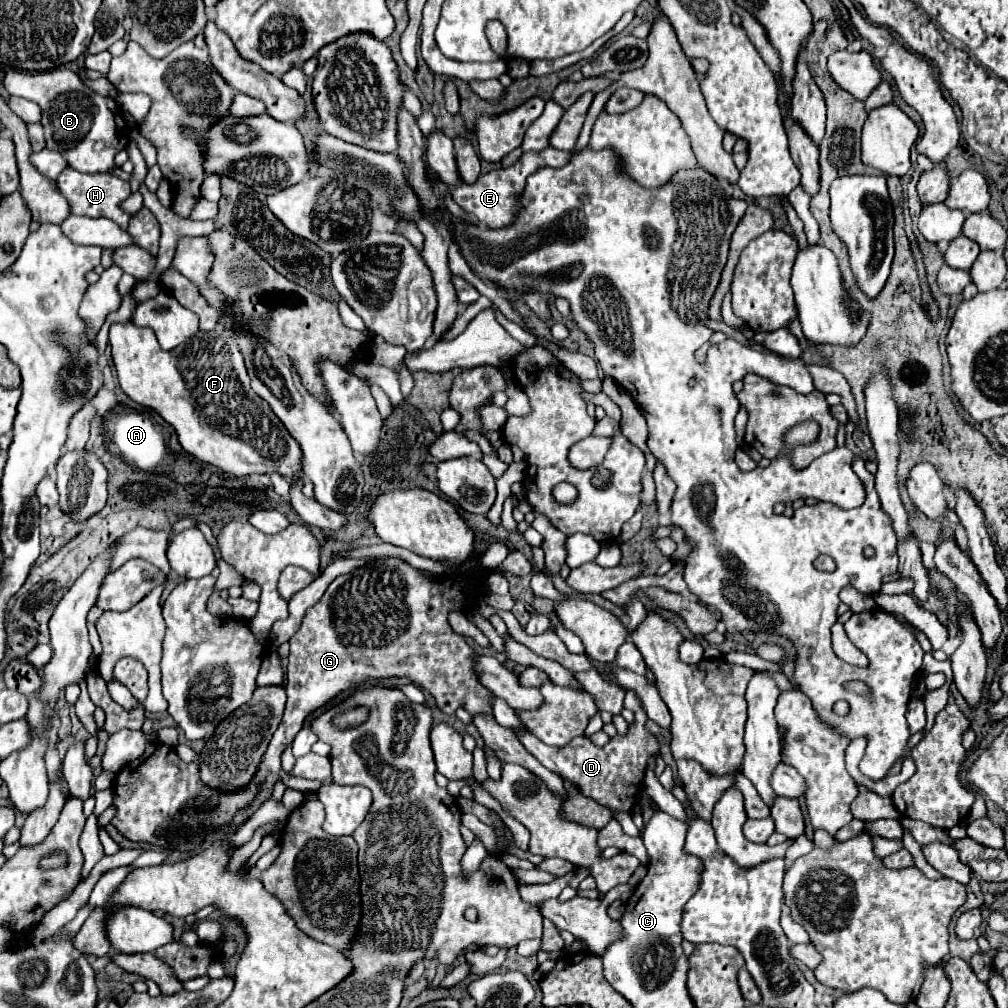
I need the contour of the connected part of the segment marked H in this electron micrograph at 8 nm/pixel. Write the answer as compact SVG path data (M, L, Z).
M65 167L61 171L61 177L57 177L57 187L61 195L69 201L71 215L85 215L85 217L107 217L121 225L121 229L127 229L131 213L123 211L121 203L131 195L129 183L123 179L117 179L107 173L79 173L71 167Z

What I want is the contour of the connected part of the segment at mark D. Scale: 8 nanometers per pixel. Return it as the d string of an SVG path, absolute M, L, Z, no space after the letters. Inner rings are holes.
M627 691L625 707L635 713L635 725L629 727L629 733L625 737L615 735L605 747L595 747L587 737L575 737L565 747L549 747L531 733L519 733L519 739L525 749L539 759L541 765L557 773L561 779L571 781L581 795L607 807L613 817L617 813L633 813L633 807L637 805L639 795L643 793L641 781L645 777L647 759L649 755L659 751L659 743L643 729L647 717L641 709L641 701L637 701L637 695L633 691Z

